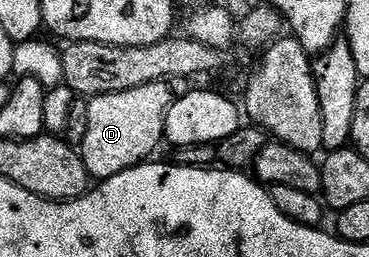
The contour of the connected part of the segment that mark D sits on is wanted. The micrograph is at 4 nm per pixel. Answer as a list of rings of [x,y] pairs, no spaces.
[[[158,80],[133,90],[96,96],[88,106],[88,130],[81,145],[88,177],[102,182],[127,168],[144,163],[160,143],[164,143],[165,118],[173,99],[170,83]]]

